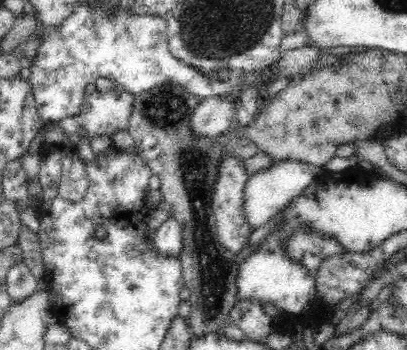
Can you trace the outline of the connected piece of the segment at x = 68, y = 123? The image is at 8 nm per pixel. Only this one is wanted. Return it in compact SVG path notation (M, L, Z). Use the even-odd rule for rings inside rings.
M120 88L119 91L99 91L88 95L82 106L80 114L76 117L67 117L62 121L50 121L49 126L58 127L67 134L77 134L78 128L81 125L85 126L90 139L100 134L112 135L116 130L126 130L128 126L128 118L132 112L132 102L134 102L134 95L128 91Z

